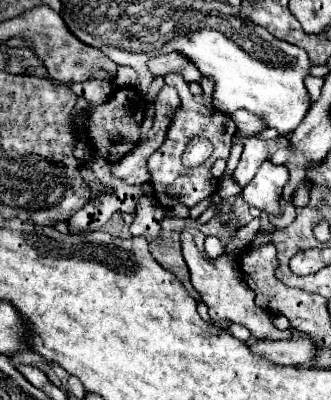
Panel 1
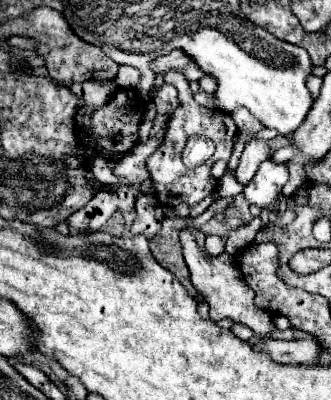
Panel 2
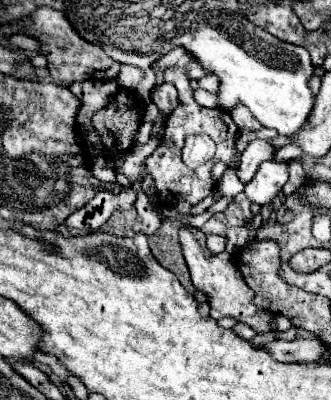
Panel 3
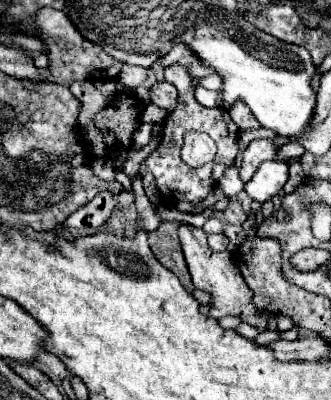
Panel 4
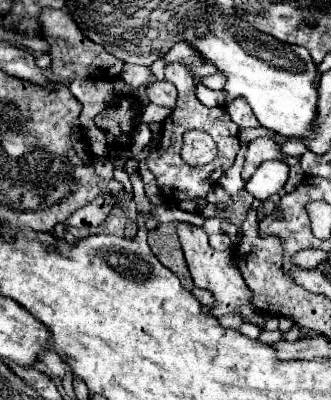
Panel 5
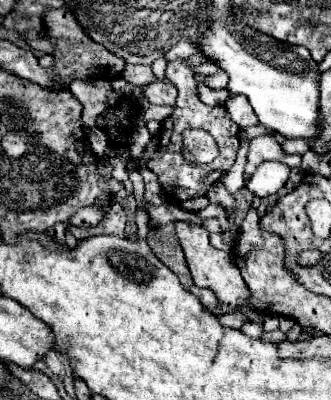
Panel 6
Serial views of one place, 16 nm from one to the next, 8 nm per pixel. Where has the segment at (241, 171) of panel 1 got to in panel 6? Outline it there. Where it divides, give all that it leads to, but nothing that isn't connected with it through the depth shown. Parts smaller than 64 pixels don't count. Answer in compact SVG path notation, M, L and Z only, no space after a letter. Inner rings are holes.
M272 134L272 136L258 136L258 138L254 138L250 142L250 150L246 154L244 180L248 180L250 174L254 174L258 164L262 164L264 160L278 160L278 162L284 162L288 166L300 166L302 156L288 156L288 154L284 154L280 142L276 140L276 134Z

